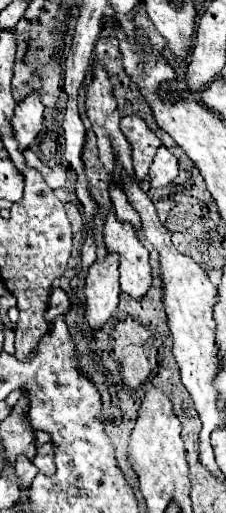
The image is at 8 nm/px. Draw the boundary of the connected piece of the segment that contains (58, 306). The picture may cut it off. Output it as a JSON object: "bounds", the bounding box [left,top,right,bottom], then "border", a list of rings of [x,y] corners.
{"bounds":[46,289,70,323],"border":[[[52,289],[52,295],[50,295],[50,307],[46,311],[46,319],[52,323],[56,317],[60,315],[66,315],[70,311],[70,299],[66,295],[64,289]]]}

